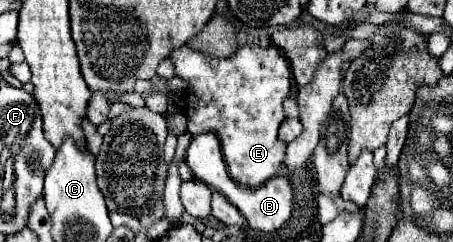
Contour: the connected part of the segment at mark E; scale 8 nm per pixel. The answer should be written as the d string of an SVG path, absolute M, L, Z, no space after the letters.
M246 44L228 58L212 58L210 54L200 54L198 50L180 46L172 50L170 60L176 68L176 76L188 84L188 88L184 90L184 100L186 100L184 114L188 118L188 132L192 136L202 132L218 134L228 172L238 184L260 186L272 176L276 176L286 154L286 142L278 140L278 126L286 118L282 110L282 102L290 94L290 86L292 86L292 78L290 78L292 72L288 70L288 60L282 54L282 50L276 46L262 48L258 44Z

